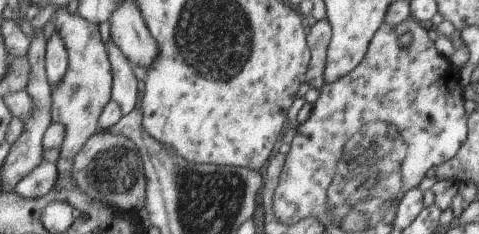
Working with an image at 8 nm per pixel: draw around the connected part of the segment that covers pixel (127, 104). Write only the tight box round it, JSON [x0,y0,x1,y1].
[107,39,137,116]

